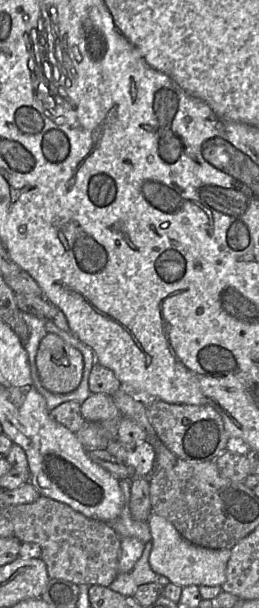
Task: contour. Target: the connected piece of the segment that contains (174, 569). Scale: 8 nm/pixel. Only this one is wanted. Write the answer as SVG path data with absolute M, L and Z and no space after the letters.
M157 514L149 517L148 525L152 542L149 564L154 572L181 587L222 586L226 580L226 568L231 553L229 549L210 549L192 544L184 539L169 521Z

